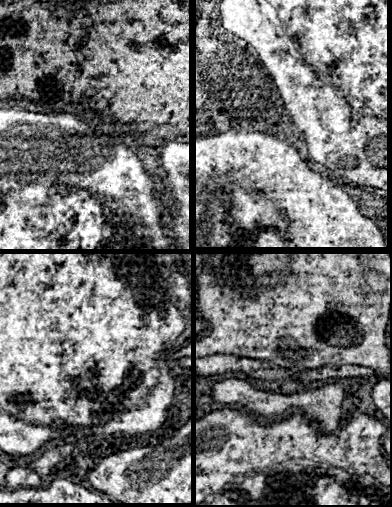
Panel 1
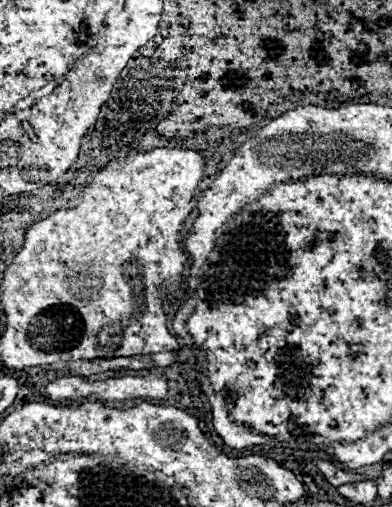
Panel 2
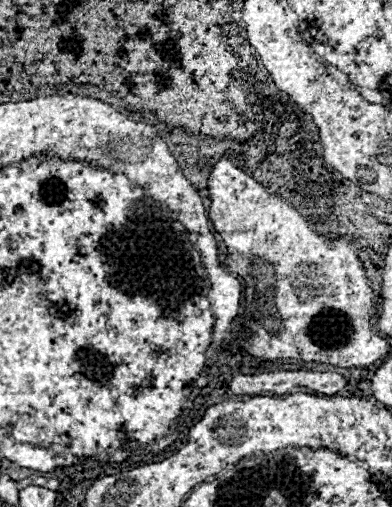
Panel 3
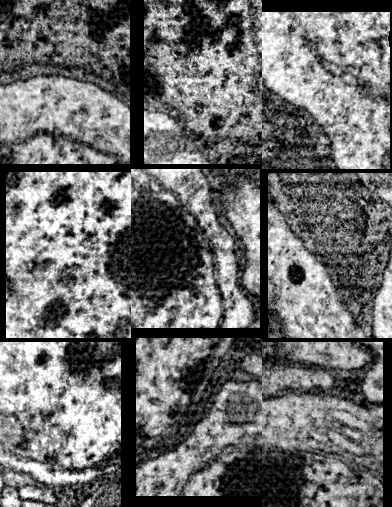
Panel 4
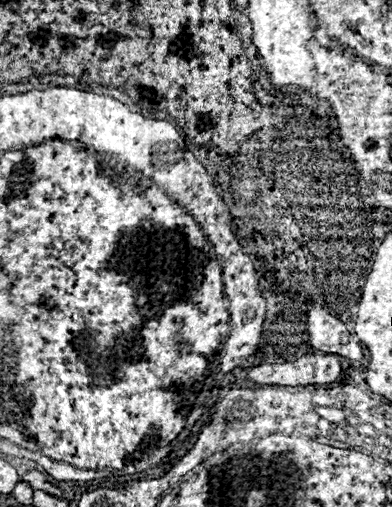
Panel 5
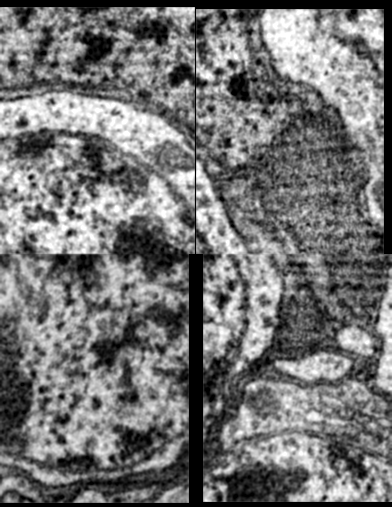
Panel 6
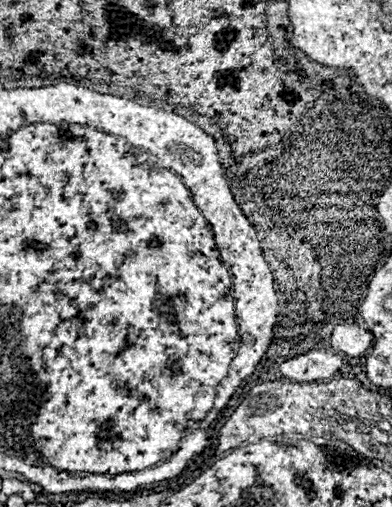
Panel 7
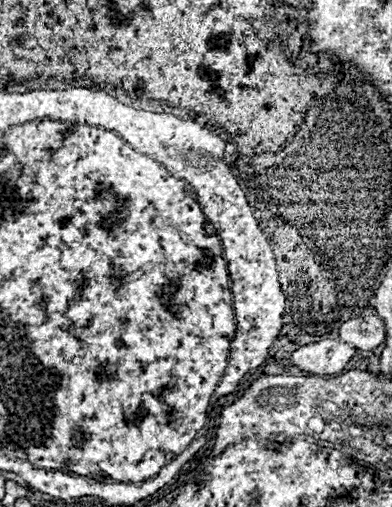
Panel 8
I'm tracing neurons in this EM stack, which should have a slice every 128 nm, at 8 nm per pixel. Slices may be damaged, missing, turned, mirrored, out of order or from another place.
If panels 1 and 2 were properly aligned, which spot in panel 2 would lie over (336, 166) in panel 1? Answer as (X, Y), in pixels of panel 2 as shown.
(50, 173)

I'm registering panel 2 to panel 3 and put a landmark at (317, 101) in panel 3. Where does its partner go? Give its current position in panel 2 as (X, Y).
(74, 101)

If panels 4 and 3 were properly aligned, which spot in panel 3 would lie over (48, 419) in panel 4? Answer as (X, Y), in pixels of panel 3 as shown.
(52, 413)

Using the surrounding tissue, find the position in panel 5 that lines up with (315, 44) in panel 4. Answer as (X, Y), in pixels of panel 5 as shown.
(310, 34)

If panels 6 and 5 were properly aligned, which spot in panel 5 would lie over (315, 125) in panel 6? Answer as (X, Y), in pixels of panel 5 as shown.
(324, 116)

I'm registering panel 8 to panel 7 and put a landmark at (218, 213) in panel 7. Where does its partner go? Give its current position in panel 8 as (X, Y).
(221, 213)

